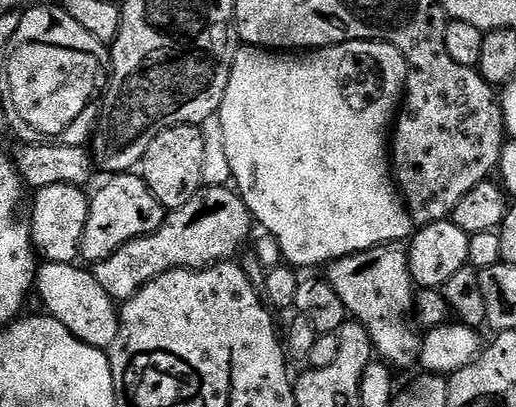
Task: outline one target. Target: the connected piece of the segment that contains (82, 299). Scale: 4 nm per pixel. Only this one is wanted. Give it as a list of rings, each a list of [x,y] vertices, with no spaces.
[[[45,262],[38,267],[35,290],[53,317],[81,343],[108,351],[118,335],[120,315],[107,292],[95,280],[92,271],[68,262]]]

